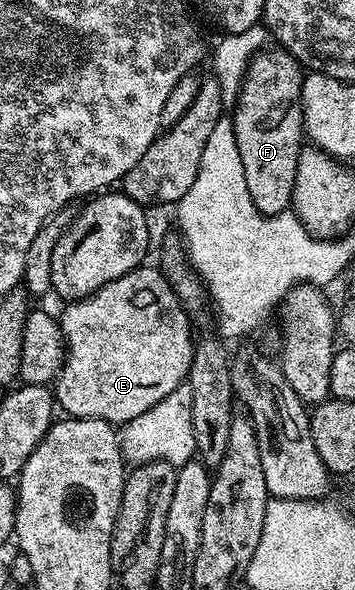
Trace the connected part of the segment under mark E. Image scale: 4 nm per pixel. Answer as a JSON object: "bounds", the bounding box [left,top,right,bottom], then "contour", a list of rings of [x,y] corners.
{"bounds":[54,266,194,426],"contour":[[[141,266],[130,270],[126,274],[122,274],[122,278],[114,278],[114,282],[106,282],[106,286],[102,286],[94,294],[63,305],[64,313],[59,313],[58,319],[60,332],[64,336],[66,351],[64,353],[64,365],[60,367],[60,372],[54,381],[54,399],[61,413],[77,420],[104,420],[113,426],[123,426],[130,423],[134,418],[138,418],[138,414],[146,414],[146,410],[150,410],[150,406],[162,402],[162,398],[166,398],[166,394],[170,394],[178,385],[187,381],[194,351],[192,328],[188,325],[187,314],[189,315],[189,313],[186,311],[185,305],[181,304],[180,299],[174,294],[174,290],[163,271],[159,267],[148,267]]]}

